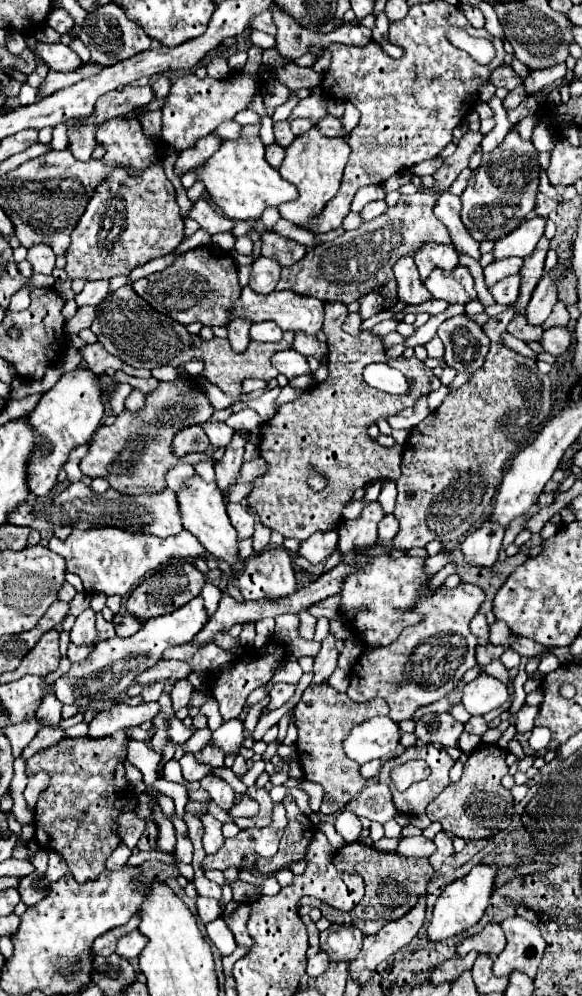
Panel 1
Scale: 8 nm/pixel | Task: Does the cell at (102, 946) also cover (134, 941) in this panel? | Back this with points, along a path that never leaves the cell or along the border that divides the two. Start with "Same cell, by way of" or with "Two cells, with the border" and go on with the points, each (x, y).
Two cells, with the border (116, 952), (116, 945), (118, 944), (120, 937), (122, 937), (122, 935), (125, 935), (126, 933), (129, 933), (130, 931), (135, 931), (138, 928)

